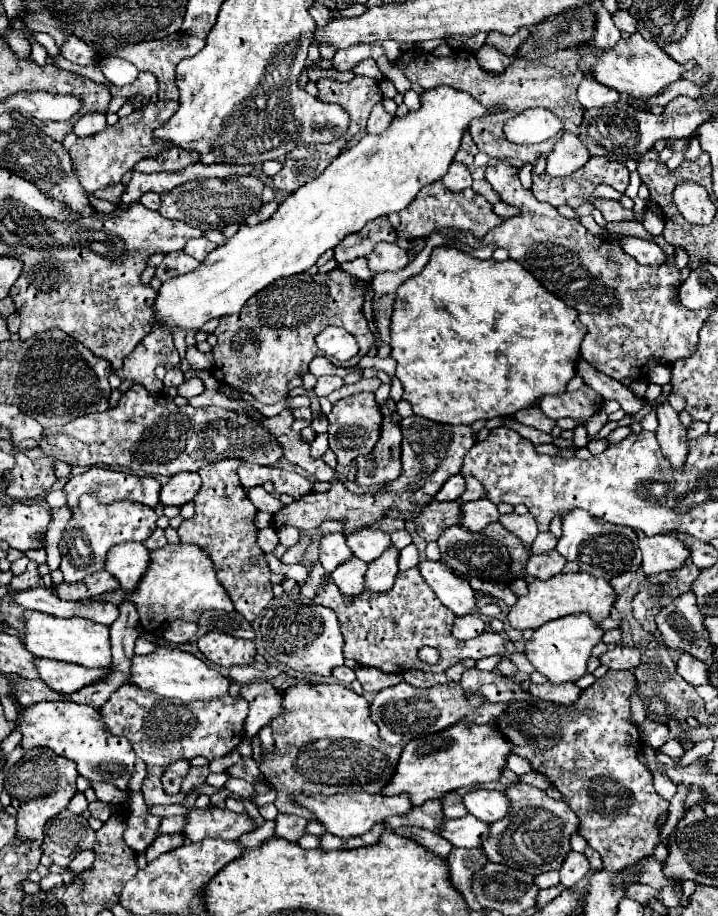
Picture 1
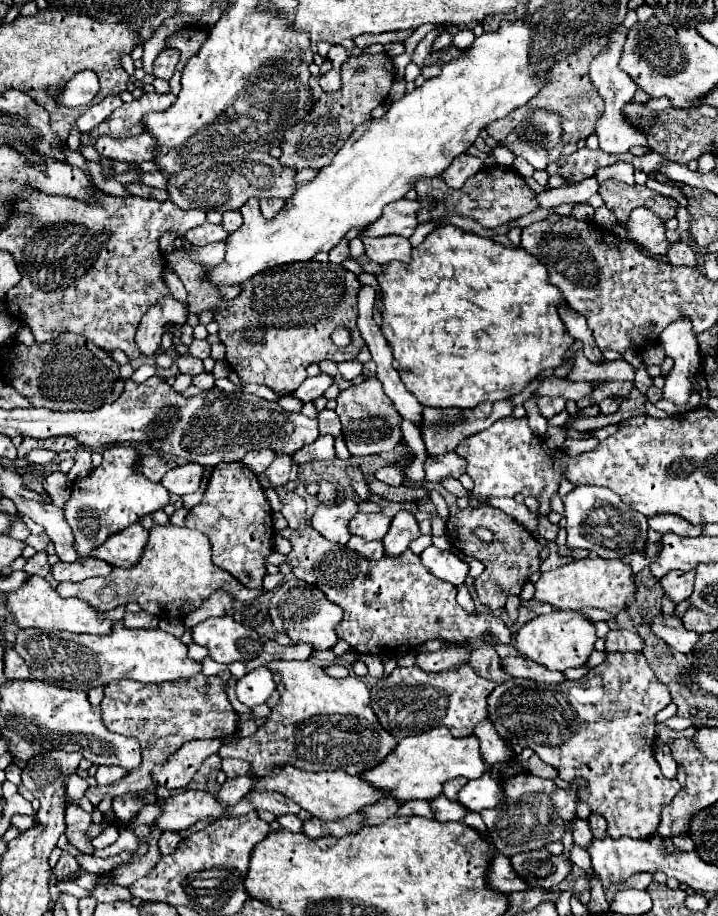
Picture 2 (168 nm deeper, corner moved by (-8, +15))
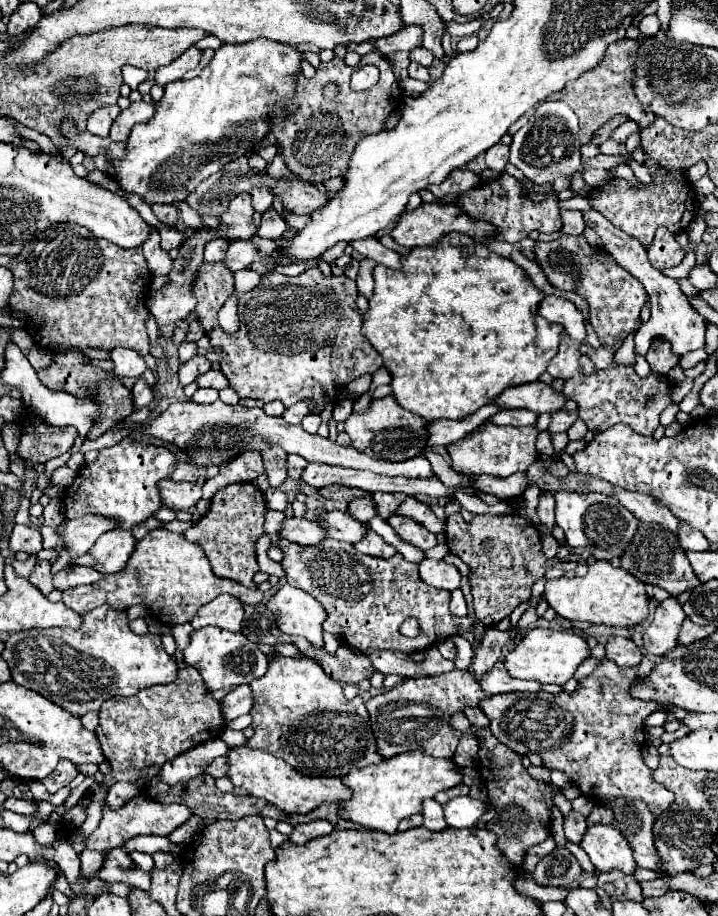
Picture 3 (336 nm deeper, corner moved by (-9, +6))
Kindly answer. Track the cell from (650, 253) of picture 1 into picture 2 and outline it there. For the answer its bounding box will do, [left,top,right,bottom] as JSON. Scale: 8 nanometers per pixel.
[668,243,696,267]

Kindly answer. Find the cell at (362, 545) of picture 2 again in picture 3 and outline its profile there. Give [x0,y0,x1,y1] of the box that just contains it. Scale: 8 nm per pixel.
[355,530,397,558]

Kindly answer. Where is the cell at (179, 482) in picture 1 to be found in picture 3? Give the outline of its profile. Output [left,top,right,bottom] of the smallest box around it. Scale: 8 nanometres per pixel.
[159,478,201,510]

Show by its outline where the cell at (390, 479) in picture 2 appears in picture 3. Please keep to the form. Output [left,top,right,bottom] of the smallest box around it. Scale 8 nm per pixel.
[373,492,405,520]

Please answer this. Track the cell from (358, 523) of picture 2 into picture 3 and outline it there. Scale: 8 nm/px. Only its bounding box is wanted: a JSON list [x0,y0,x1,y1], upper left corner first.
[317,510,367,544]

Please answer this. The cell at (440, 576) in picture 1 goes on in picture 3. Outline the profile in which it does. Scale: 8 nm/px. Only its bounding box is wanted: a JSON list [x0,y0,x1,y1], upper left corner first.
[419,558,461,592]

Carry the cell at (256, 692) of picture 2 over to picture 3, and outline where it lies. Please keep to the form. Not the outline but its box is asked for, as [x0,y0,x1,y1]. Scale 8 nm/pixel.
[221,686,255,724]

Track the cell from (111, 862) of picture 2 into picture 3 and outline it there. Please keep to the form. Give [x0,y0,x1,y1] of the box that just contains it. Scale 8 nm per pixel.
[129,852,153,872]

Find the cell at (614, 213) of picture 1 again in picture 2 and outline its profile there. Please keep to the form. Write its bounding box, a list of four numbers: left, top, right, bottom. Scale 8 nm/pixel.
[600,179,678,223]

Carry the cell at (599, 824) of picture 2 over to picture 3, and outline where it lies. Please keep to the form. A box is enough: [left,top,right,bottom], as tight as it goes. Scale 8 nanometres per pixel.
[587,804,613,826]

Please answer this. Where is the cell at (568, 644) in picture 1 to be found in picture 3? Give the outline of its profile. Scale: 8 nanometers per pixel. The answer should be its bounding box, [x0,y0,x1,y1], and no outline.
[503,628,591,686]

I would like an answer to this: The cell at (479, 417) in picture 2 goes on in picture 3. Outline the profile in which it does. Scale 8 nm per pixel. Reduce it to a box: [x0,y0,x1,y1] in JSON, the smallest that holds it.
[483,410,537,426]

